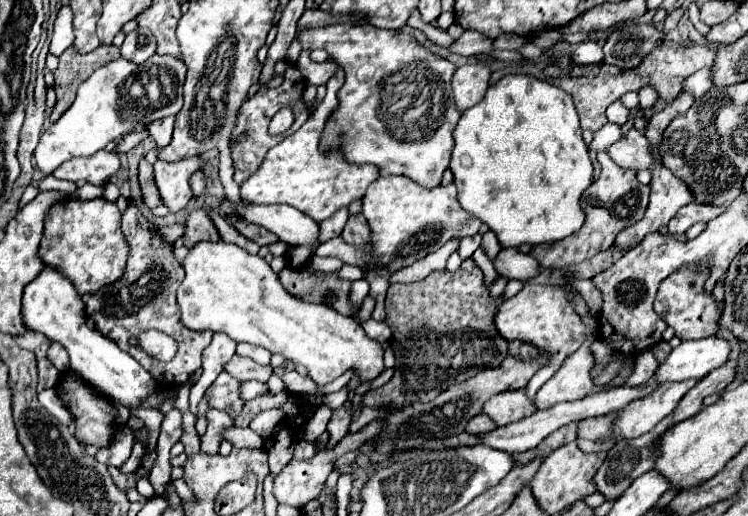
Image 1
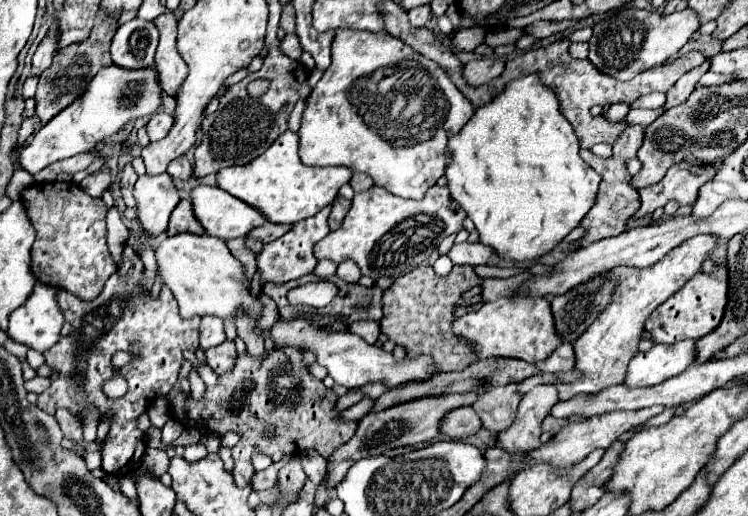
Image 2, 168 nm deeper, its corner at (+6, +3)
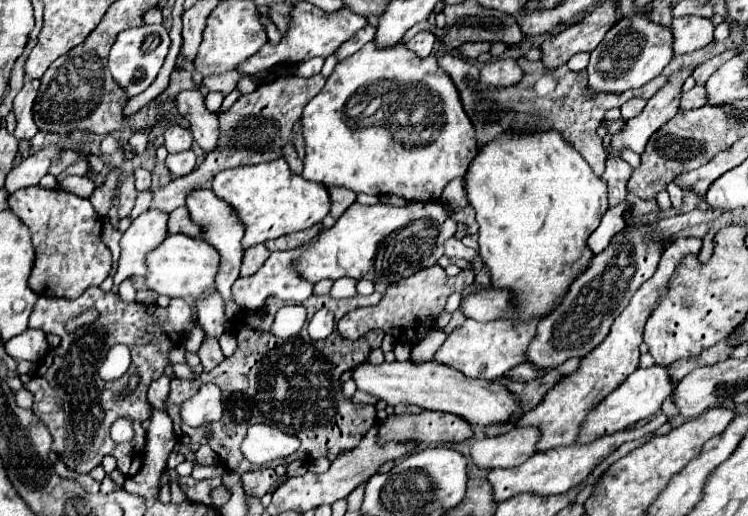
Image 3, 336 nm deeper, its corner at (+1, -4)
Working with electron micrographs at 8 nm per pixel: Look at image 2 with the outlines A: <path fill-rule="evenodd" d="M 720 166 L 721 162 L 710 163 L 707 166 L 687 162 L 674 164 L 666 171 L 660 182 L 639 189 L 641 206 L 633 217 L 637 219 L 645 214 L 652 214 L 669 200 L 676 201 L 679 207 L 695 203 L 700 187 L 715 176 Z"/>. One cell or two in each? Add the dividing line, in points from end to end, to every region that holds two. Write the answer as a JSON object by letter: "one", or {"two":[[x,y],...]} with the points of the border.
{"A":"one"}

